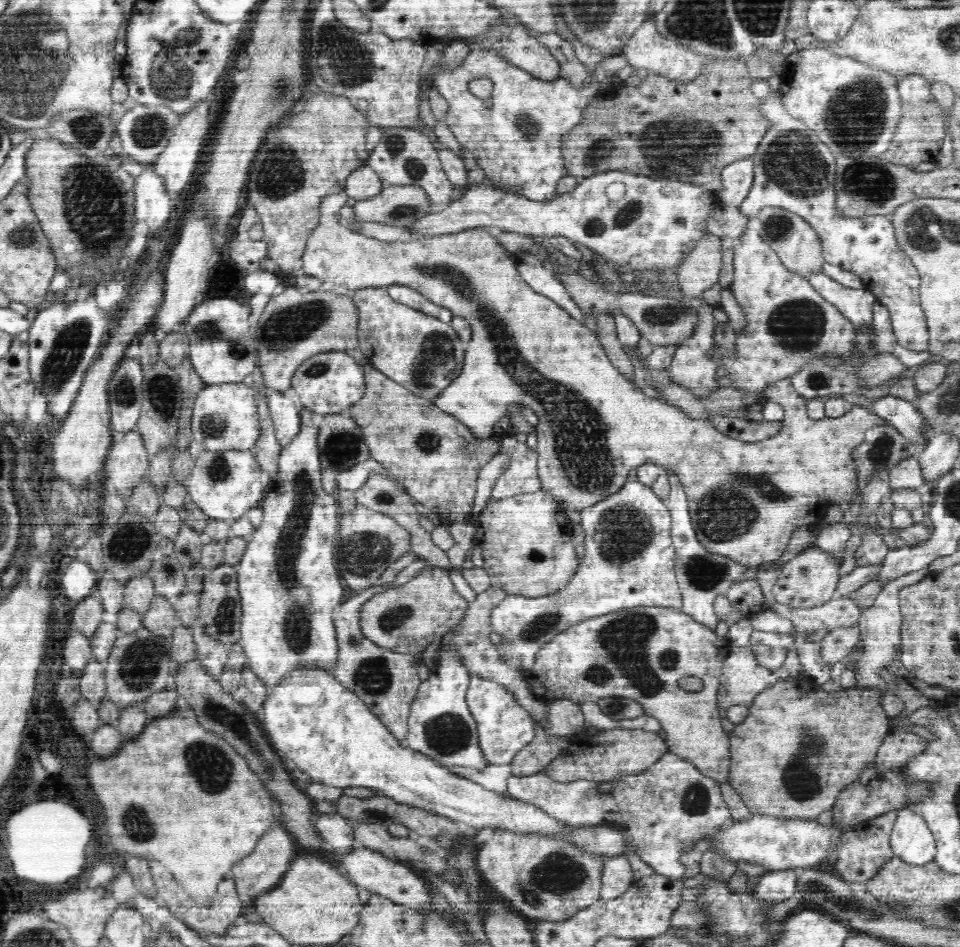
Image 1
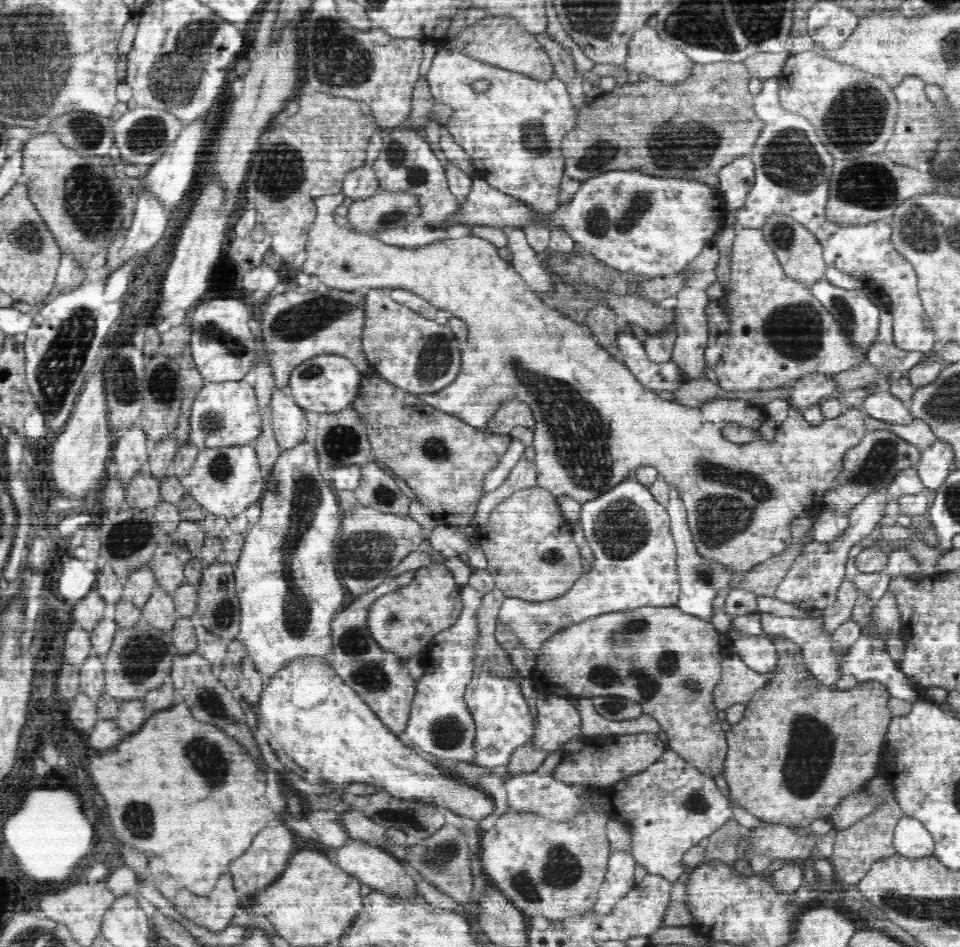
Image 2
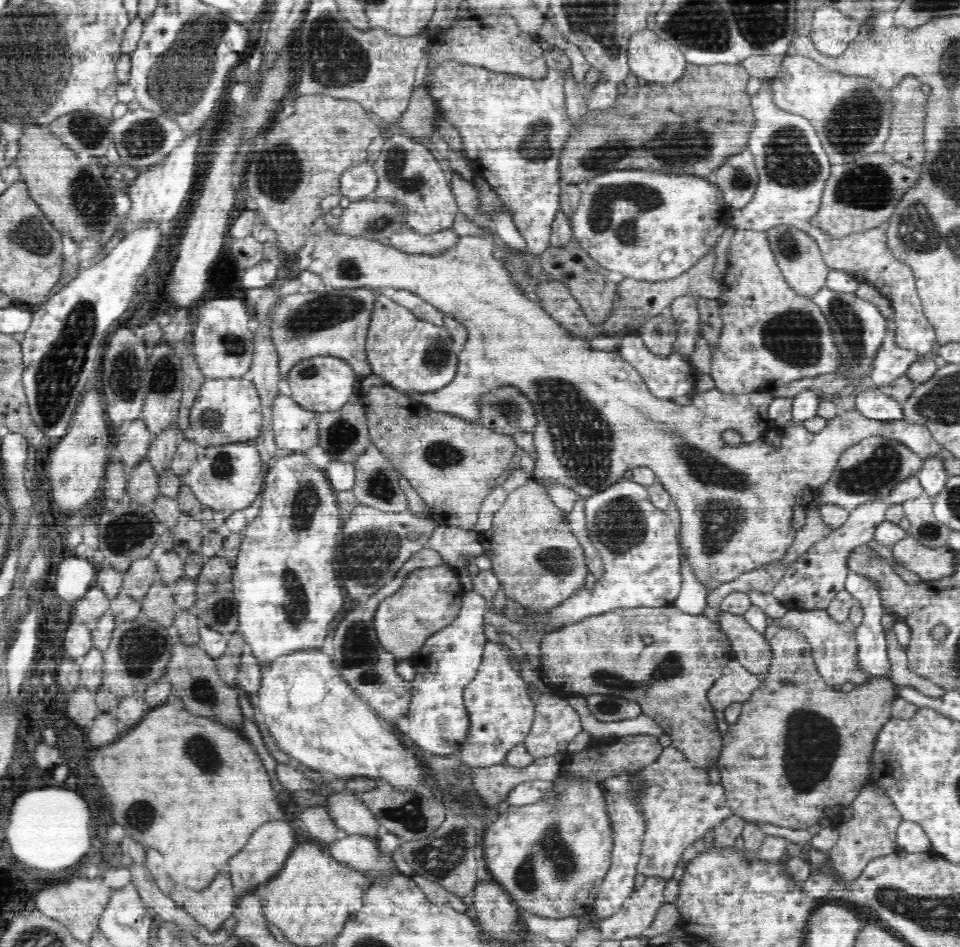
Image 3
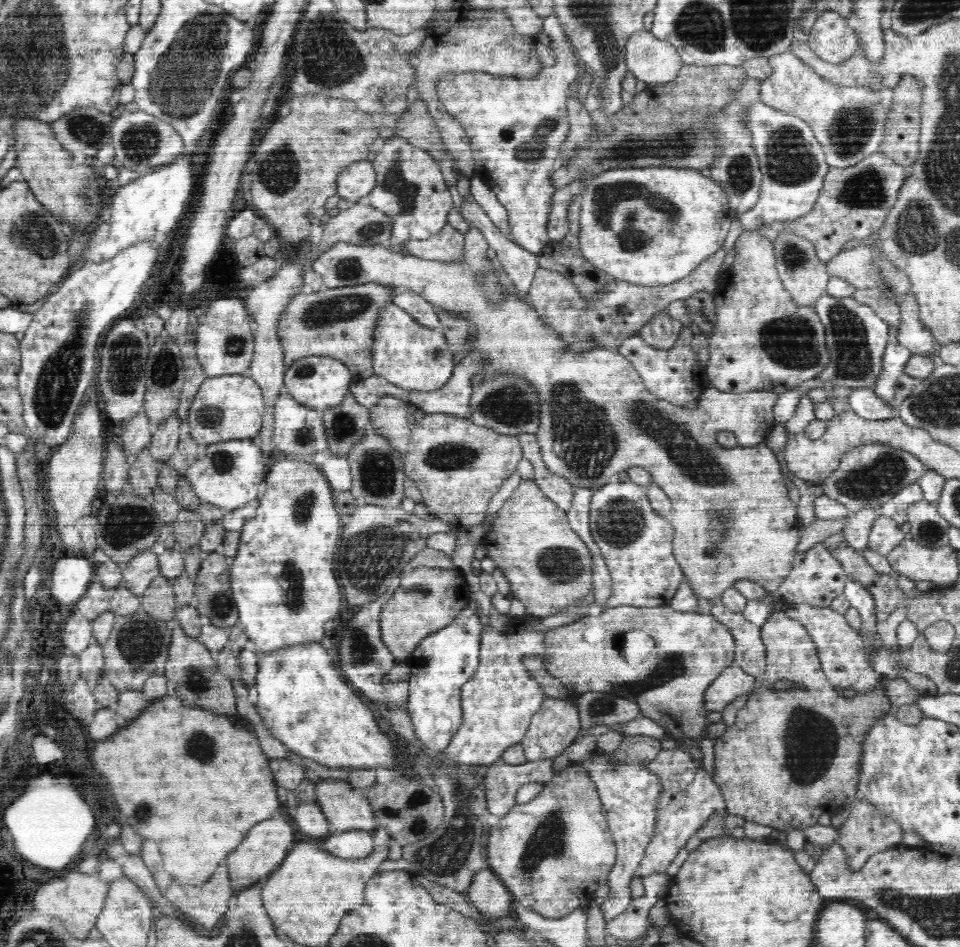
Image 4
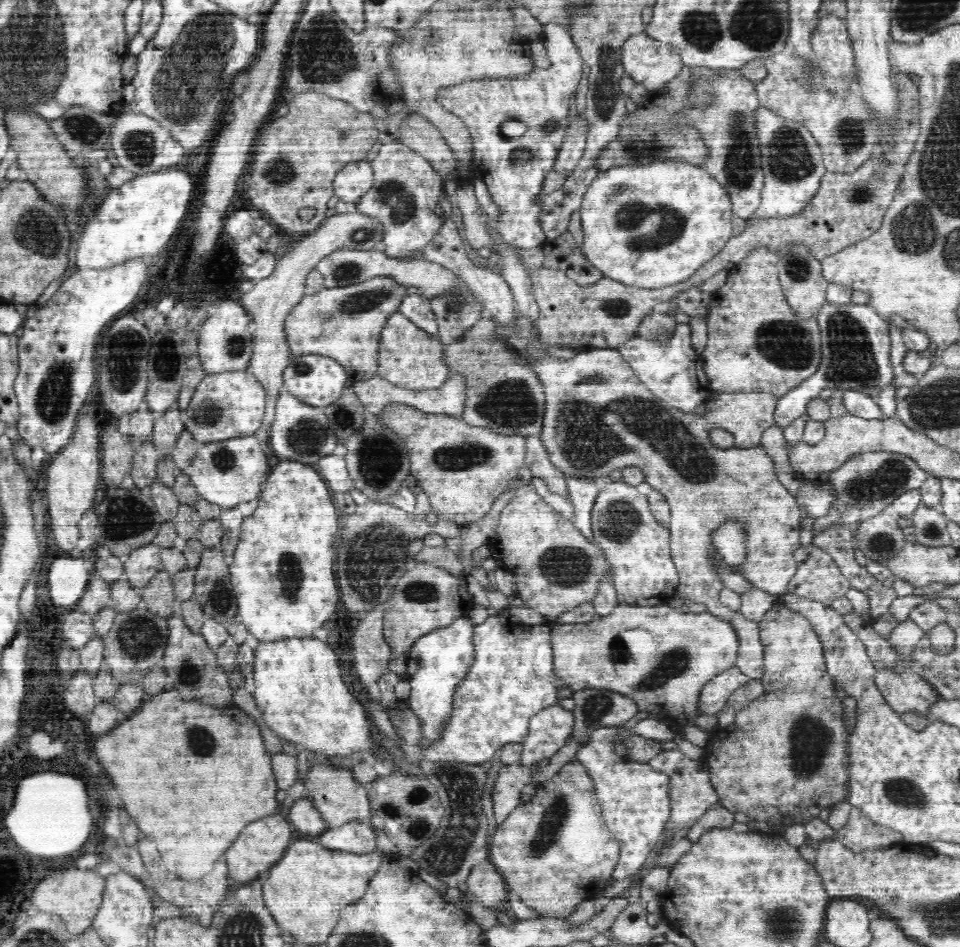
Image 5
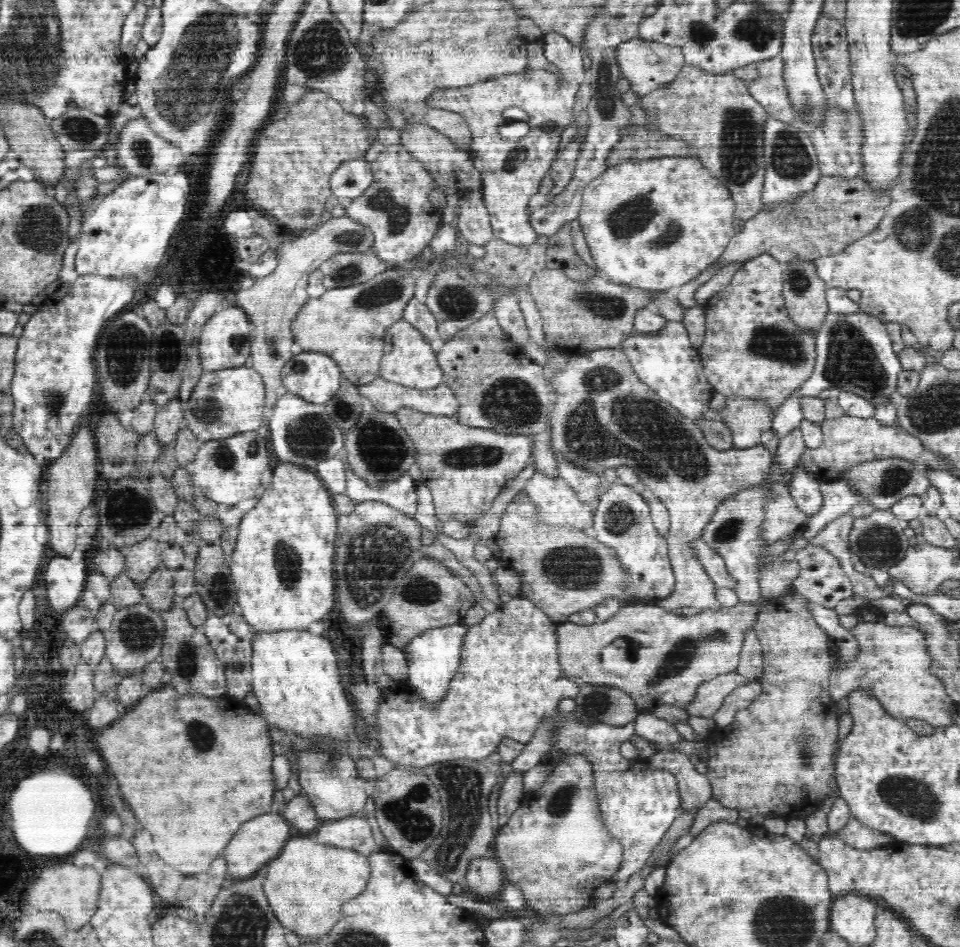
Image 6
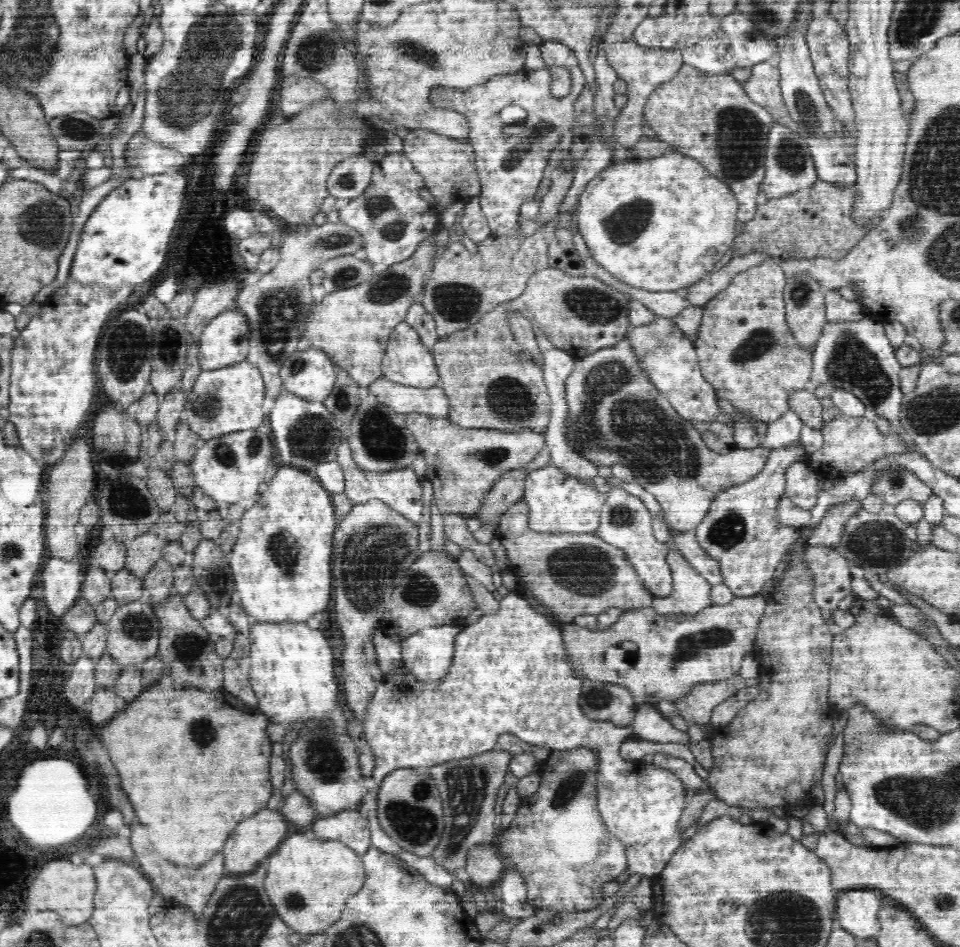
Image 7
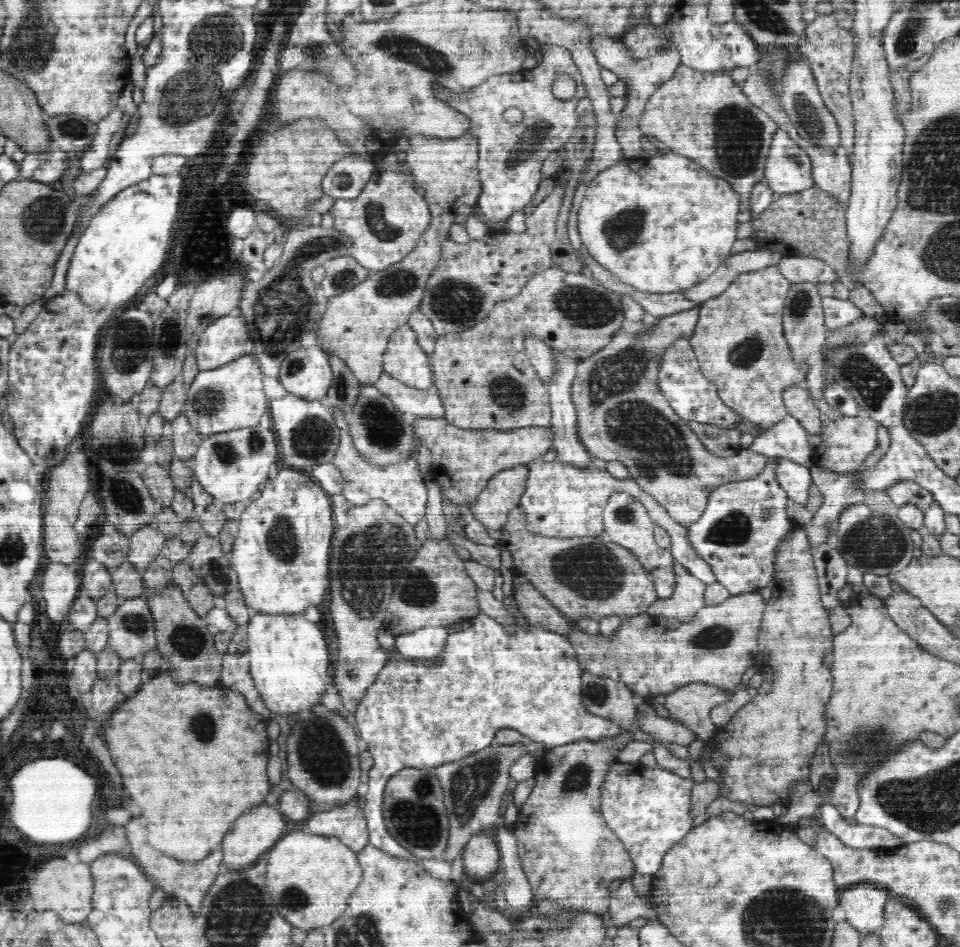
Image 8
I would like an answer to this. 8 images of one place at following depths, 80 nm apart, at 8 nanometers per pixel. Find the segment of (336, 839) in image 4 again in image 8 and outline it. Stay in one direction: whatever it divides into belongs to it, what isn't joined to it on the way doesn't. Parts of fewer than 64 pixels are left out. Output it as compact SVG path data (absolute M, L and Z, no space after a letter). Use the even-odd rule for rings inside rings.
M357 802L346 803L330 811L312 813L302 824L306 824L304 832L338 837L354 852L362 850L369 843L367 820Z

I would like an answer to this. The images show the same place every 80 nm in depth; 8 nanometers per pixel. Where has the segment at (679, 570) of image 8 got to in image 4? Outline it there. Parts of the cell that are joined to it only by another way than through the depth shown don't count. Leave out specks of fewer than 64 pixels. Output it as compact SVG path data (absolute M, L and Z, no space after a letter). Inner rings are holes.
M471 225L471 229L464 234L464 253L461 254L461 260L447 262L442 260L426 260L420 258L419 256L410 255L404 253L401 250L392 250L388 245L385 244L348 244L340 240L332 246L332 248L325 249L324 252L320 252L320 256L314 260L312 268L314 272L323 279L323 284L325 288L342 288L349 286L356 286L360 284L382 284L386 287L406 287L419 294L422 298L426 299L432 304L438 305L446 311L452 311L454 315L466 315L468 317L468 322L472 324L473 330L472 335L472 352L468 352L468 356L464 356L460 362L453 368L453 373L451 379L436 391L405 391L403 388L396 386L395 384L389 383L388 380L378 376L376 374L369 376L366 380L360 382L354 382L350 388L349 392L352 396L366 408L372 410L373 406L376 405L376 400L380 400L380 396L396 396L404 402L417 406L420 410L427 412L428 414L445 413L446 415L454 415L463 419L468 418L471 412L470 399L472 393L474 392L474 380L476 378L488 379L495 378L496 375L508 375L514 376L520 379L524 379L524 382L528 382L529 386L532 386L532 390L536 391L538 399L540 399L540 426L536 432L536 439L538 439L538 444L540 445L542 459L544 459L545 467L548 468L552 475L556 475L560 478L564 478L569 481L569 484L573 487L584 487L590 488L591 490L597 491L598 489L606 486L611 481L614 481L616 476L624 471L628 471L631 467L642 467L646 471L650 472L652 475L652 483L660 486L664 493L668 496L668 499L672 502L672 507L674 515L670 516L670 521L672 527L674 527L674 540L672 540L672 545L674 549L672 551L673 556L679 564L679 568L683 572L685 579L688 581L692 592L698 597L698 599L710 600L714 603L711 608L711 616L714 617L718 622L722 623L732 636L734 636L735 642L735 656L733 664L739 666L744 672L760 678L764 671L766 670L766 649L763 640L761 639L761 628L748 622L746 617L744 617L739 612L731 612L728 610L721 602L721 594L727 589L733 586L733 582L739 578L748 579L758 583L762 588L765 588L768 593L772 593L774 590L778 590L778 586L784 582L784 578L790 574L792 570L792 562L794 562L794 556L797 553L797 545L799 544L800 532L799 532L799 517L797 517L797 505L791 502L788 496L788 490L786 490L786 484L782 480L782 474L780 474L780 464L778 464L778 458L772 454L770 448L764 448L762 443L760 443L760 448L762 450L756 450L756 446L736 446L734 448L724 448L717 443L716 433L718 431L728 431L730 428L730 422L740 418L740 416L750 416L750 408L752 410L773 410L773 406L777 401L778 394L772 391L750 391L745 393L727 393L718 390L712 386L709 386L697 401L697 408L690 409L682 406L674 406L666 400L658 398L650 392L640 375L636 372L636 369L632 366L632 363L625 357L622 356L619 351L611 351L610 349L603 349L602 347L595 347L587 352L582 352L582 354L562 354L562 348L566 346L566 340L563 340L559 336L558 332L547 324L546 320L543 320L539 316L539 313L535 311L535 307L528 304L527 301L520 300L512 294L507 294L504 290L502 292L502 297L500 302L488 301L486 293L483 292L483 279L487 276L498 276L498 265L495 260L490 260L486 256L486 250L488 250L488 243L486 237L476 228Z

